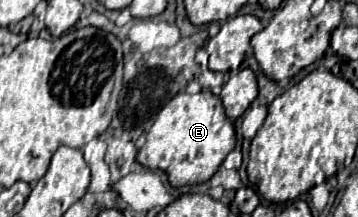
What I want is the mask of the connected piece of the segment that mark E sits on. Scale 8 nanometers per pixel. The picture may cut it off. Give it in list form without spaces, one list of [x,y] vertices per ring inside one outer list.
[[[200,91],[196,95],[178,93],[156,115],[136,161],[148,169],[162,169],[172,187],[198,185],[218,171],[226,155],[234,149],[234,143],[234,127],[228,125],[220,97],[210,91]]]

